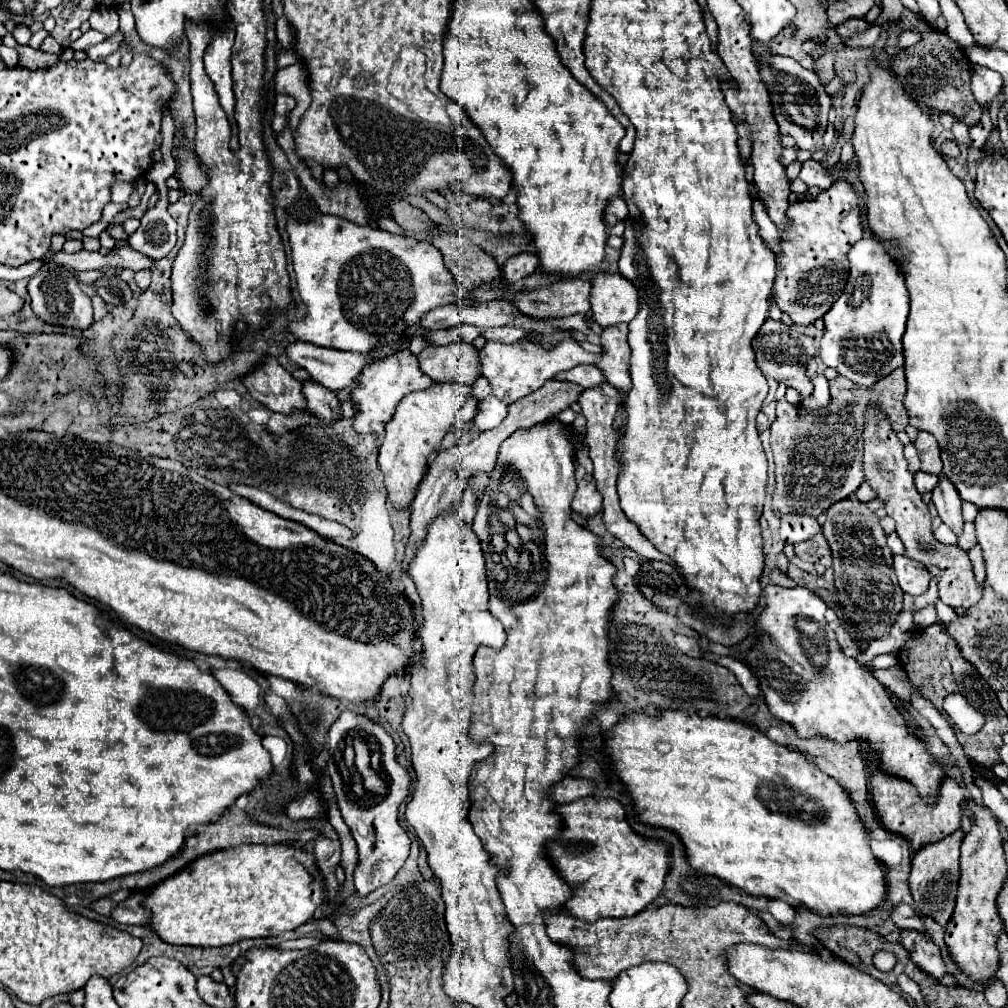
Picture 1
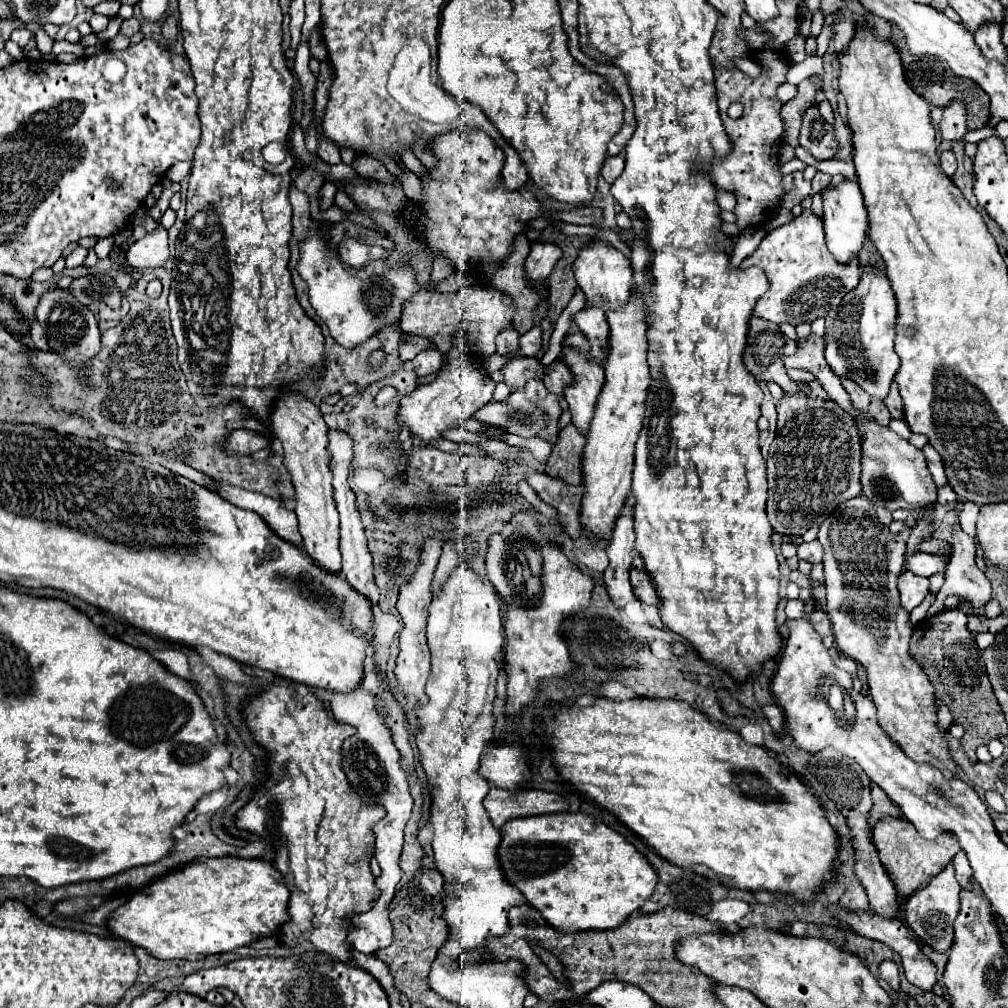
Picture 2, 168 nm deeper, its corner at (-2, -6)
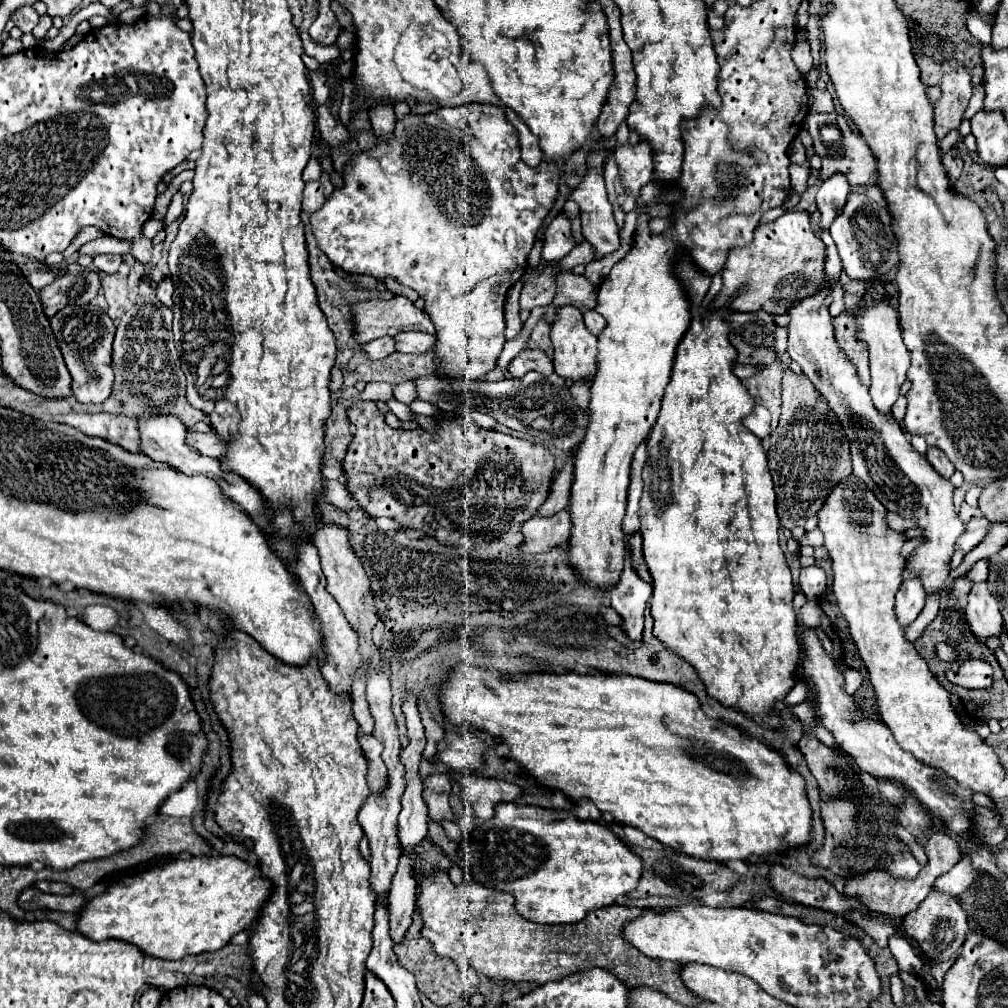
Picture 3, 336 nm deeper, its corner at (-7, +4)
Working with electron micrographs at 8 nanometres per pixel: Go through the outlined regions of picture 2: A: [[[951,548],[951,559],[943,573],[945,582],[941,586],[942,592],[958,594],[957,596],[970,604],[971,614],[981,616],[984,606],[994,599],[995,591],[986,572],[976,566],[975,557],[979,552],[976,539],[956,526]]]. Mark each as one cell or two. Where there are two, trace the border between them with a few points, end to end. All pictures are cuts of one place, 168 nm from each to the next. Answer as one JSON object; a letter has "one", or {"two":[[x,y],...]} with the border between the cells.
{"A":"one"}

